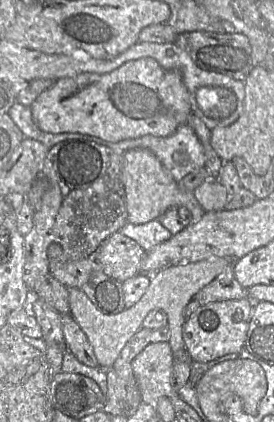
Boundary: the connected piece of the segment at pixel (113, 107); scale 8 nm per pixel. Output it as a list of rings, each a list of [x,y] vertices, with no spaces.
[[[151,57],[127,61],[108,73],[60,78],[34,100],[30,109],[35,124],[44,132],[80,133],[112,143],[145,135],[167,137],[192,114],[180,72],[164,69]]]

